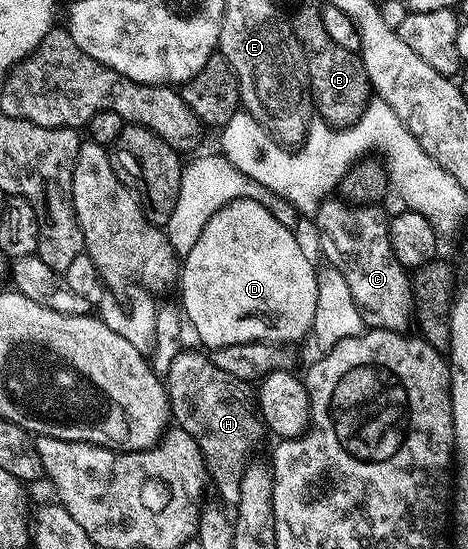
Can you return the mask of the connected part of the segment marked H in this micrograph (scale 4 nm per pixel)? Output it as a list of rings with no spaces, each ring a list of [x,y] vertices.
[[[179,351],[165,366],[167,403],[171,407],[174,424],[189,435],[193,435],[197,447],[203,453],[205,473],[210,484],[212,481],[216,491],[227,500],[227,505],[233,507],[239,498],[241,475],[251,455],[251,448],[255,445],[255,432],[261,429],[261,421],[257,416],[252,386],[241,379],[233,379],[233,375],[227,374],[226,371],[221,371],[221,367],[217,367],[217,363],[213,363],[206,352],[203,353]]]

